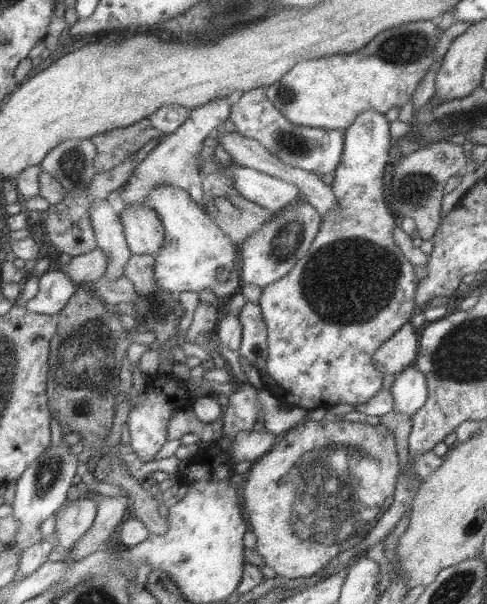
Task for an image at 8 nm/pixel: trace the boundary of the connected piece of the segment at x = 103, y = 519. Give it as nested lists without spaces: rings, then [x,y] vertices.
[[[123,495],[100,497],[91,526],[83,532],[79,540],[73,542],[71,554],[62,562],[75,563],[75,561],[85,559],[93,552],[101,550],[105,543],[116,534],[123,518],[123,512],[130,505],[131,501]]]

